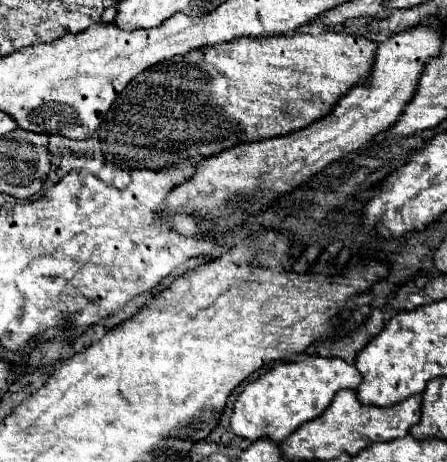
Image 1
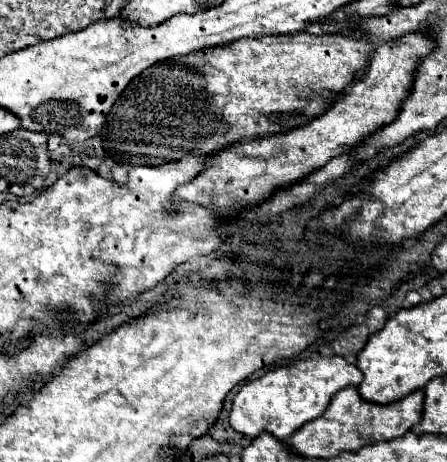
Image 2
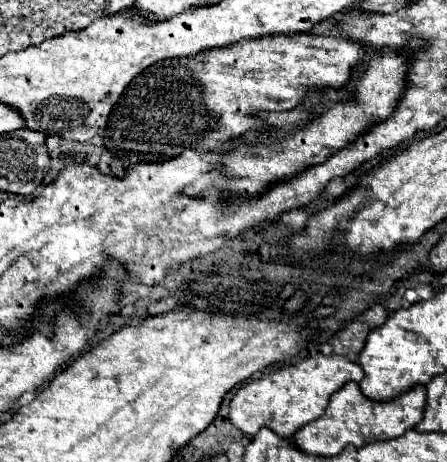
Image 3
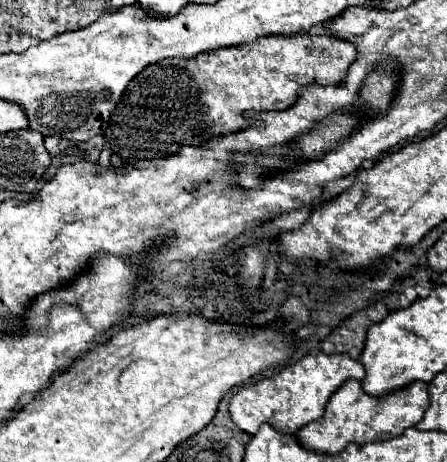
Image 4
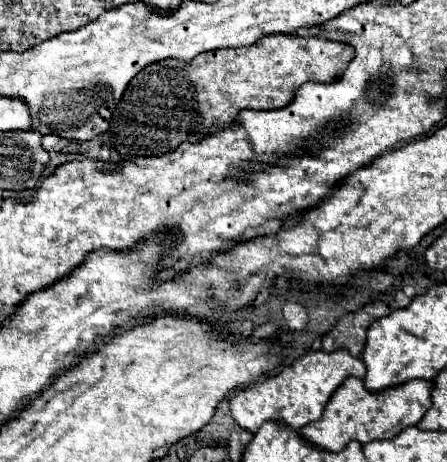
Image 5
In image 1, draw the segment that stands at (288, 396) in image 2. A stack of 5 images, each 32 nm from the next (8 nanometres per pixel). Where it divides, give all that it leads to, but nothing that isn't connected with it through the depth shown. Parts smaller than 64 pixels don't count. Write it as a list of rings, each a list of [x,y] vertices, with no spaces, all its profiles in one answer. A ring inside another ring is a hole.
[[[308,356],[298,362],[274,366],[258,380],[246,384],[244,390],[238,394],[230,426],[234,434],[248,440],[258,440],[262,436],[268,436],[272,440],[284,442],[304,422],[320,416],[328,408],[338,390],[358,388],[360,382],[362,374],[358,372],[358,368],[344,362],[342,358]]]

